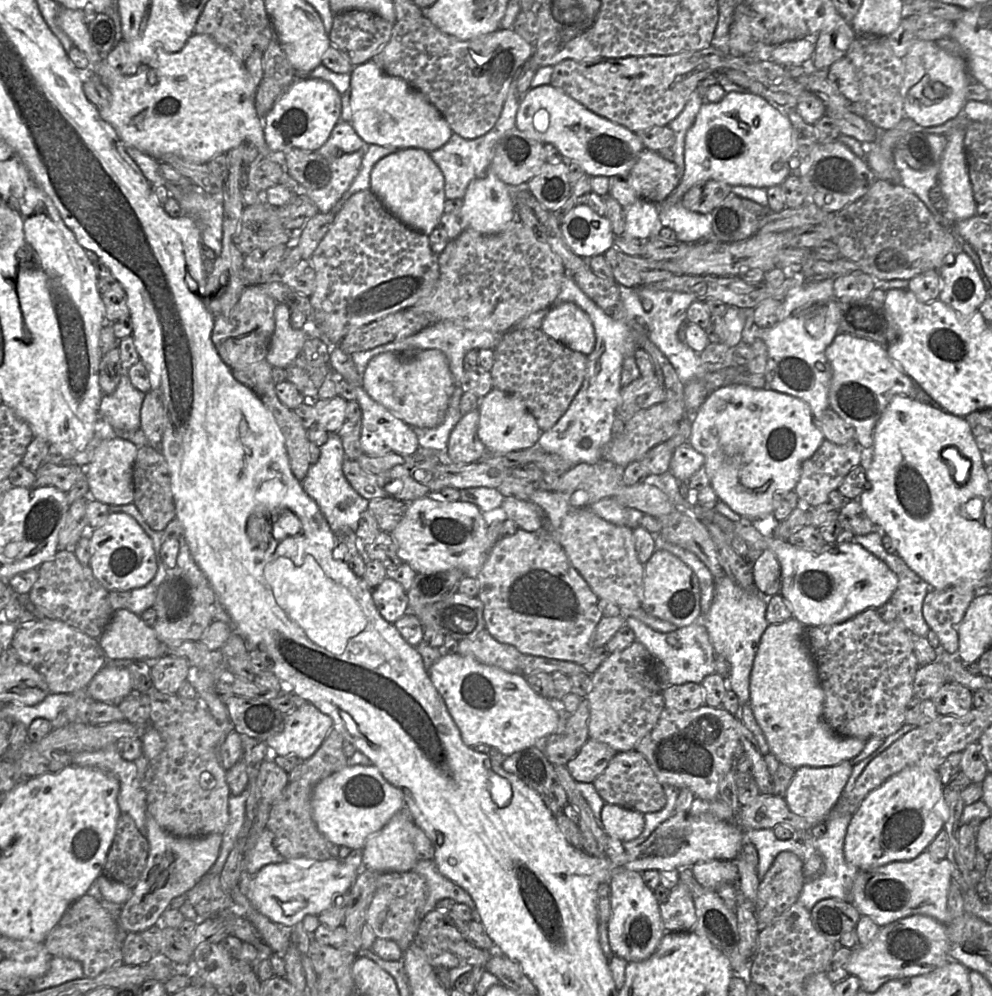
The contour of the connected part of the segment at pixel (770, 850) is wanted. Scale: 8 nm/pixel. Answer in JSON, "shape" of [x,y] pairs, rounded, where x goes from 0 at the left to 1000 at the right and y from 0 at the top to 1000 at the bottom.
{"shape":[[[778,832],[751,833],[751,840],[762,851],[764,868],[762,871],[765,885],[771,880],[782,859],[789,854],[802,857],[807,863],[810,859],[811,848],[804,842],[804,836],[794,843],[785,843]]]}

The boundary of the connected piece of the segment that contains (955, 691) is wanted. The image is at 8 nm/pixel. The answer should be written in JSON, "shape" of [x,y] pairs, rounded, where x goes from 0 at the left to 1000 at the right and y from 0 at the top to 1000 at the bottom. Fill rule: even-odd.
{"shape":[[[961,685],[952,687],[939,702],[947,718],[971,719],[980,711],[981,695]]]}

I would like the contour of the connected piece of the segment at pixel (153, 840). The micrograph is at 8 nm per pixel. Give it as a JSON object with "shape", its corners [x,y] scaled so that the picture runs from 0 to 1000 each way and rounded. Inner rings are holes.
{"shape":[[[147,806],[147,831],[148,831],[147,842],[148,842],[149,848],[150,848],[150,855],[149,855],[147,868],[140,881],[138,888],[136,889],[135,892],[133,892],[132,901],[130,902],[129,905],[127,905],[123,909],[121,919],[118,922],[119,931],[128,937],[130,937],[130,936],[141,937],[141,936],[147,934],[148,932],[156,929],[158,927],[160,921],[162,920],[162,918],[169,912],[172,904],[180,899],[188,898],[212,873],[212,871],[214,870],[214,868],[216,867],[216,865],[218,864],[218,862],[221,858],[222,849],[224,846],[224,837],[222,837],[222,836],[213,836],[213,837],[203,839],[203,840],[178,840],[178,839],[175,839],[175,838],[167,835],[159,828],[159,826],[156,824],[156,822],[154,820],[152,820],[150,817],[148,817],[148,806]]]}

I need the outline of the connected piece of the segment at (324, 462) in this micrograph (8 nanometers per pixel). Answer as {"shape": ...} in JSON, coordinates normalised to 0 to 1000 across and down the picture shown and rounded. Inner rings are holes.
{"shape":[[[334,435],[329,445],[323,449],[321,463],[313,467],[308,479],[303,483],[306,493],[320,505],[335,533],[347,528],[359,533],[363,518],[372,506],[372,502],[363,498],[348,480],[345,472],[348,460],[344,440],[340,435]],[[349,501],[355,501],[355,506],[344,512],[342,506]]]}

